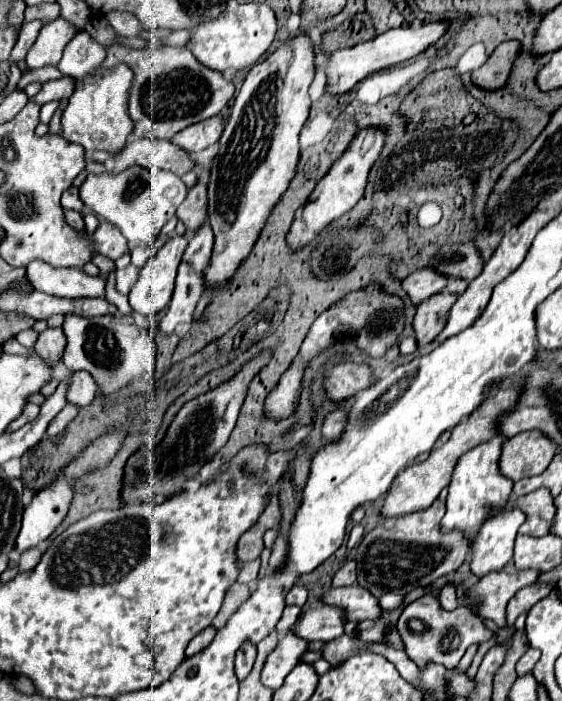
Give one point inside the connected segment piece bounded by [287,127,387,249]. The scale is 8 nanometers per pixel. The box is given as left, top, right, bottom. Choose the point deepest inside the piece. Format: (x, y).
(343, 185)

